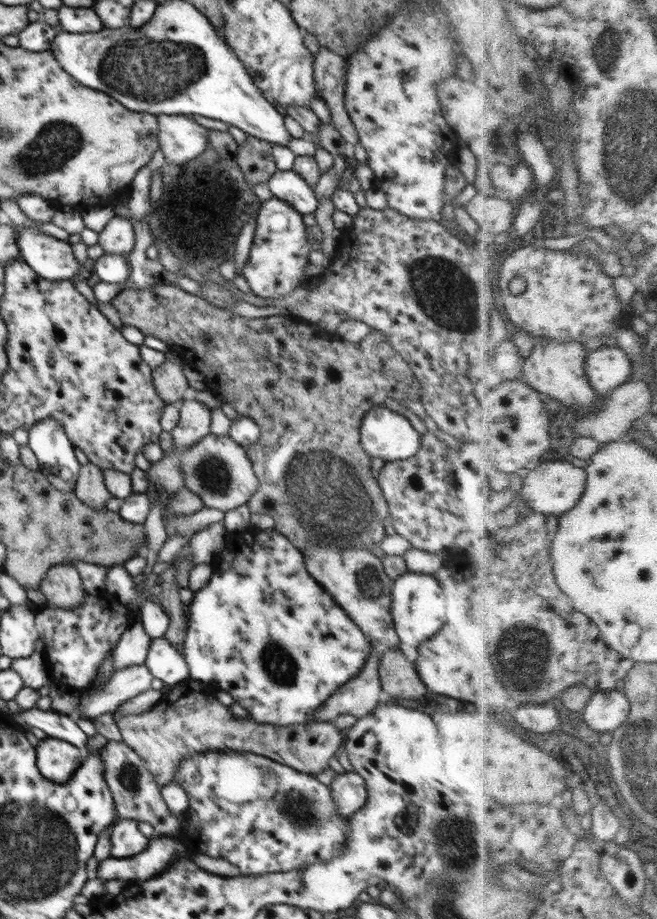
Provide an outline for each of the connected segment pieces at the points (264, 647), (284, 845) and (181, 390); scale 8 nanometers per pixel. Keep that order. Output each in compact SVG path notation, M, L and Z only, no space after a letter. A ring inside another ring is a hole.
M274 527L262 530L252 537L252 544L241 546L237 552L218 552L216 559L218 564L212 564L213 573L210 580L193 594L193 599L186 605L187 620L189 622L186 638L183 646L185 661L189 666L189 676L192 681L213 683L218 689L228 692L235 702L250 712L250 716L258 722L270 722L280 726L290 724L304 724L312 722L313 714L319 710L338 689L346 682L356 678L371 656L373 645L368 641L366 635L359 626L346 615L346 612L338 607L333 596L307 571L303 554Z
M210 750L201 754L195 754L180 763L175 774L174 783L180 783L188 795L188 809L184 814L184 838L190 846L196 846L198 852L207 854L212 858L224 859L228 865L239 870L239 874L277 874L278 872L290 872L294 869L306 869L308 865L314 864L316 860L332 860L343 854L346 837L348 837L348 819L338 814L334 808L331 788L320 783L316 776L300 772L285 764L274 762L274 760L254 753L240 753L234 750L214 751Z
M166 359L160 367L152 370L152 378L156 393L165 404L183 402L188 384L183 366L178 362Z

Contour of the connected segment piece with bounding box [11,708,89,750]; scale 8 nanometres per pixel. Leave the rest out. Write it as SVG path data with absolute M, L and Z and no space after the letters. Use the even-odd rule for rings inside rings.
M31 708L13 713L11 720L19 723L22 728L28 731L31 728L40 728L48 737L65 740L81 750L87 746L89 736L77 725L74 716L54 710L44 711Z

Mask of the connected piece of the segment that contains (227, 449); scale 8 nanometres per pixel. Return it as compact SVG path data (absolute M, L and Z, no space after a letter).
M210 433L181 450L179 456L185 487L197 494L208 508L222 512L234 510L247 504L259 490L259 481L248 459L246 448L234 442L228 434L218 436Z

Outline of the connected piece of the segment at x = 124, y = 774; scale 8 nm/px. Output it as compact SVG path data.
M123 740L108 741L101 749L104 761L103 777L114 800L115 813L121 819L148 822L159 836L174 836L181 828L177 816L172 816L166 808L162 796L162 787L155 781L146 763Z

